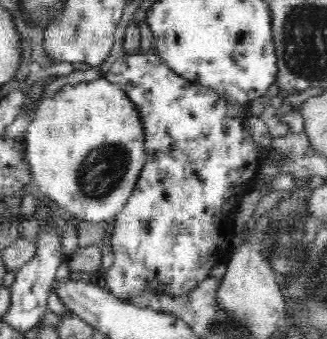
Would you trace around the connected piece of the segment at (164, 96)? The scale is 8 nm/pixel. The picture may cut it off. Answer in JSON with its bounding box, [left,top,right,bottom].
[101,48,262,302]

